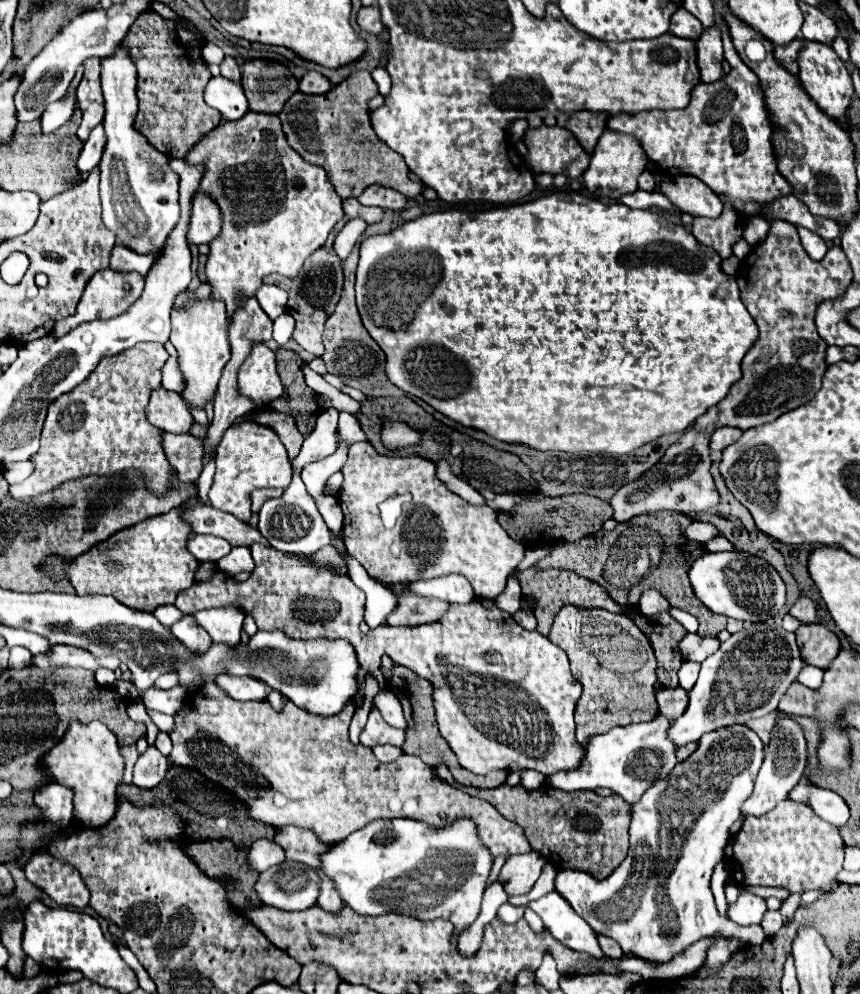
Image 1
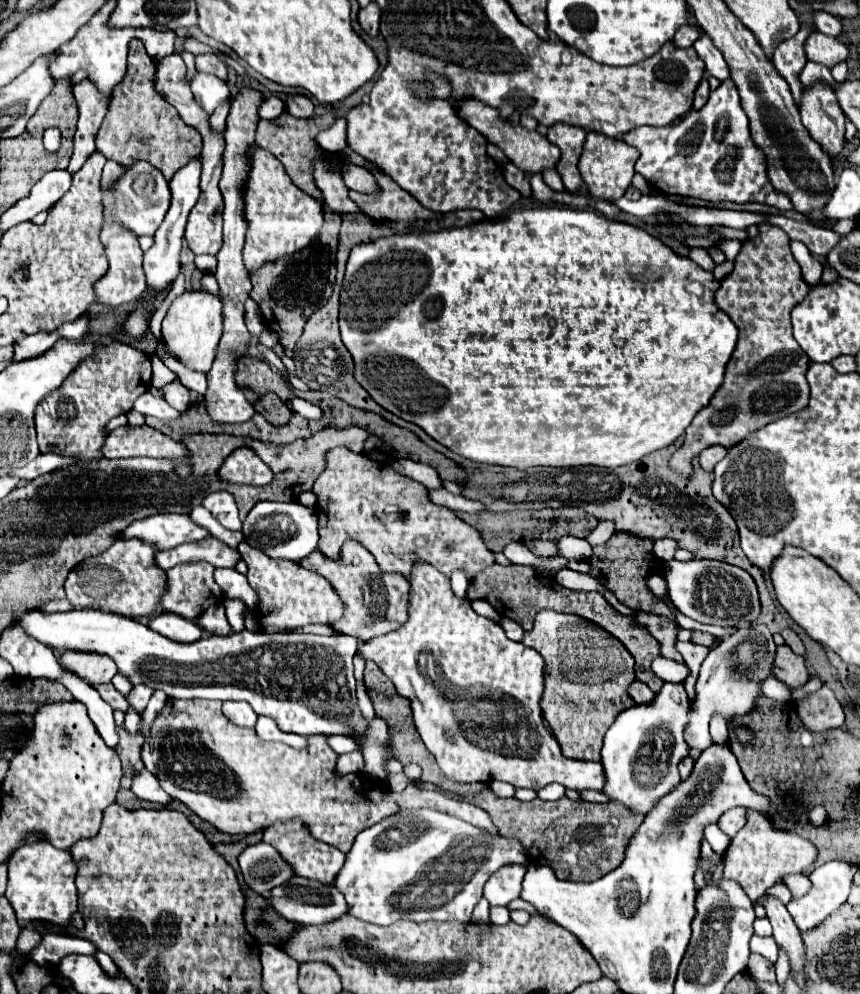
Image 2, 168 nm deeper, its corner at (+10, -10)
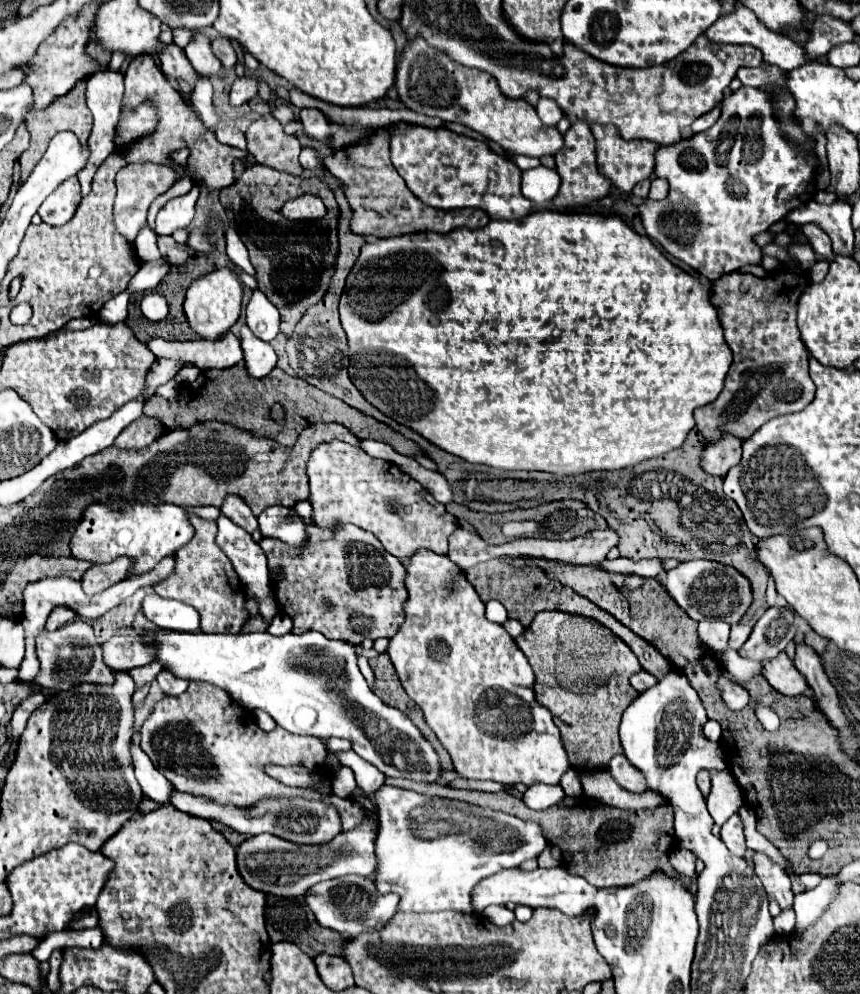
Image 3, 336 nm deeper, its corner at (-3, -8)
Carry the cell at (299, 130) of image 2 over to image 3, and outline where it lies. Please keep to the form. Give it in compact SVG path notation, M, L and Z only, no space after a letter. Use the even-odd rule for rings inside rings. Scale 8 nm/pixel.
M268 112L256 118L246 130L248 150L254 154L258 164L270 166L278 172L288 172L292 176L302 176L304 168L298 162L298 148L294 136L288 136L280 122Z

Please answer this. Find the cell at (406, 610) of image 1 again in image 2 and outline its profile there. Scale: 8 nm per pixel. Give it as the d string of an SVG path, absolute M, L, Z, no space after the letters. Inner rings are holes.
M347 540L337 560L325 558L325 554L321 554L319 550L313 550L313 554L309 554L309 558L303 558L299 566L305 566L307 570L321 574L325 580L331 582L337 594L341 594L341 600L345 602L345 614L341 620L329 624L339 634L355 636L361 642L369 642L375 636L383 636L397 630L409 618L409 612L407 612L409 582L401 574L383 572L377 566L373 554L367 548L363 548L359 542Z

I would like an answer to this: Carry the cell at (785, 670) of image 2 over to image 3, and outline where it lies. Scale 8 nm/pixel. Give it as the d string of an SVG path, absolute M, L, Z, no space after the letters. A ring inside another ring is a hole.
M780 652L774 660L762 662L766 680L782 694L786 696L798 696L808 692L808 682L802 676L802 672L794 666L794 662L788 658L786 652Z

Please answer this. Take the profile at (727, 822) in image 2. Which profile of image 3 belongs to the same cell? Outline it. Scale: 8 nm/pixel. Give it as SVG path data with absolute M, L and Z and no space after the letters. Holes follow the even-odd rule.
M740 814L730 816L730 820L720 830L720 838L734 856L744 857L746 844L744 844L744 824L740 820Z

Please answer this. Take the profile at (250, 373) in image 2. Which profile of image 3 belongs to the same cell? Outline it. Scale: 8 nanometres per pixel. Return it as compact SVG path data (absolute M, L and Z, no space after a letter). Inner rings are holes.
M238 362L232 368L226 370L204 370L200 372L198 380L184 384L180 388L180 396L174 400L164 400L158 396L152 396L144 404L144 414L158 418L168 430L176 428L192 428L198 422L210 422L218 420L222 424L230 424L236 428L242 428L258 438L270 438L276 440L282 446L292 448L302 434L302 430L310 424L316 422L338 422L346 428L350 428L358 438L368 438L368 440L382 440L390 444L394 450L402 452L404 456L426 456L422 448L414 442L404 438L402 434L394 432L390 426L384 422L374 420L372 416L362 414L360 410L348 406L342 400L336 400L334 396L318 390L316 386L304 382L302 378L288 376L284 370L274 368L268 376L264 378L254 378L246 372L246 364ZM274 402L280 402L286 410L286 422L278 424L270 418L270 408Z

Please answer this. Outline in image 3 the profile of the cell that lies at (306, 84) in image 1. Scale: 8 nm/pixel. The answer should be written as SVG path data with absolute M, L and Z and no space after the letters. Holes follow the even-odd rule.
M300 108L298 110L298 118L304 124L304 132L314 138L314 140L326 140L330 138L330 128L328 128L328 120L324 116L324 112L320 112L318 108Z

